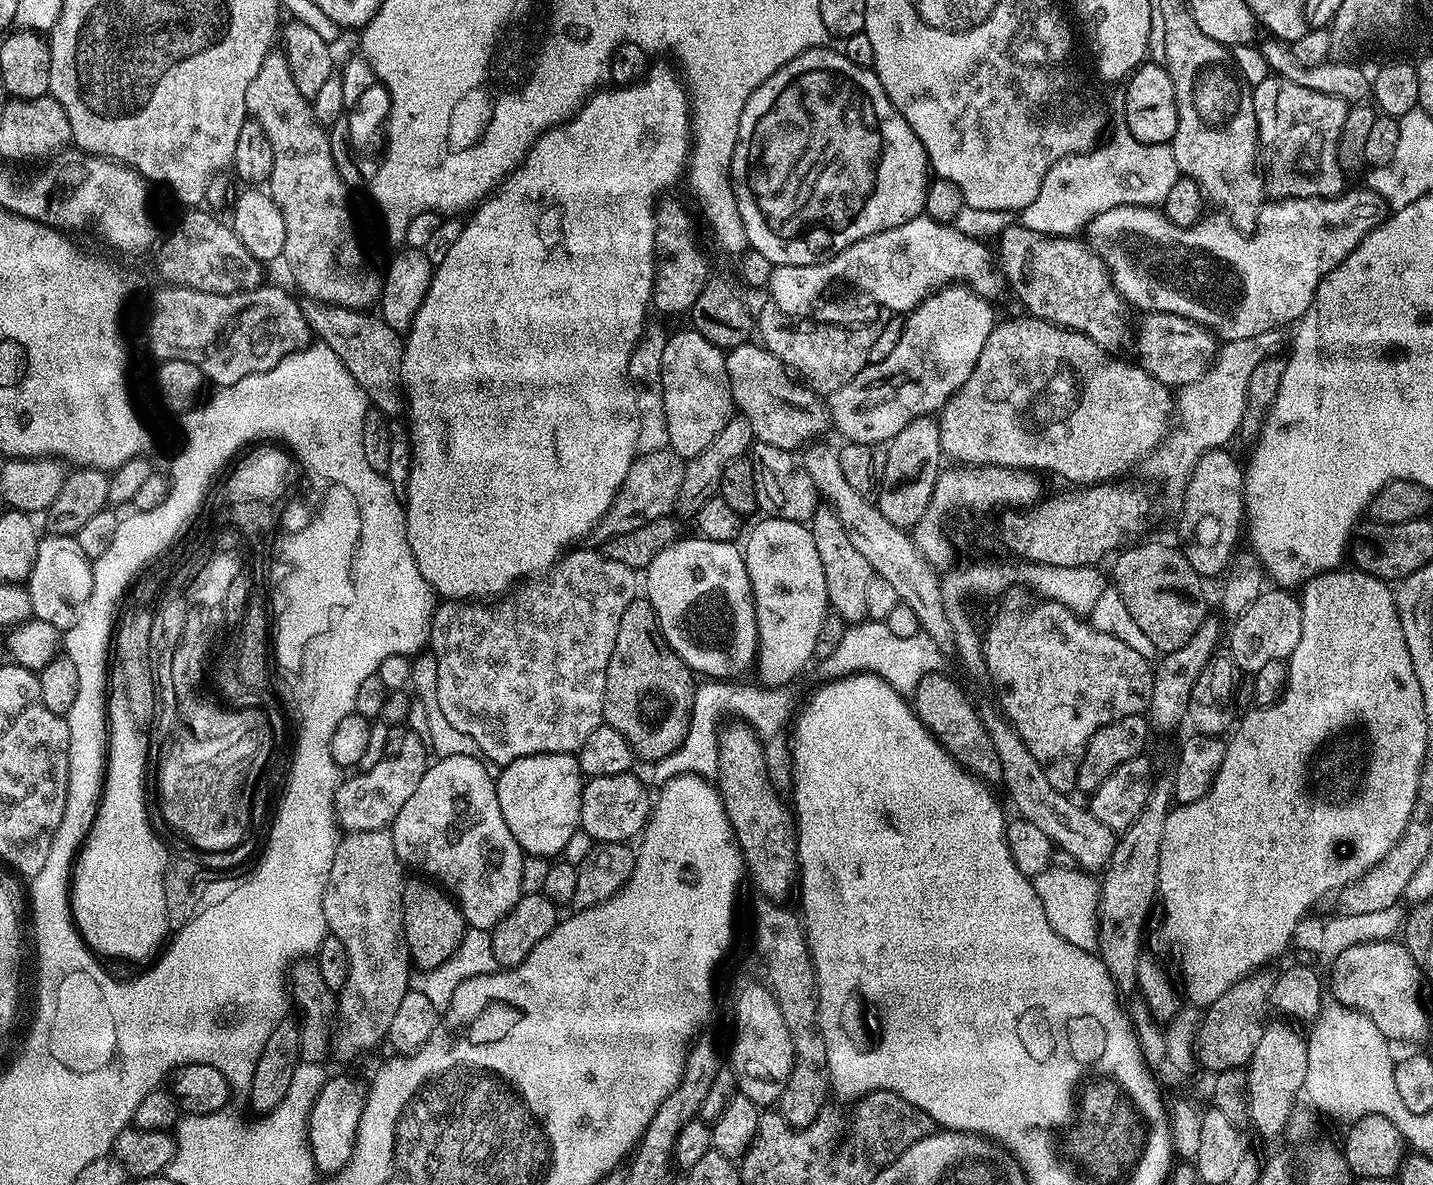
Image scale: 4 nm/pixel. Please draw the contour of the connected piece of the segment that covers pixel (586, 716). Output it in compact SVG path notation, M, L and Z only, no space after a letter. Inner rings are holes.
M591 547L565 551L564 555L535 578L525 579L515 587L503 593L491 602L473 602L472 600L449 600L441 603L432 613L432 634L430 649L437 656L438 704L446 719L462 734L470 734L480 747L480 756L485 761L509 764L518 758L537 756L547 752L577 753L593 730L604 723L604 687L606 686L606 666L610 662L610 654L614 654L614 638L618 638L618 622L622 622L622 613L632 600L637 599L637 573L630 566L622 566L622 562L614 562L614 558L606 558L603 551Z

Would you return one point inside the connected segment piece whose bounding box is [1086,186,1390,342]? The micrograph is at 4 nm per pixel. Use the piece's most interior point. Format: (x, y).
(1237, 285)

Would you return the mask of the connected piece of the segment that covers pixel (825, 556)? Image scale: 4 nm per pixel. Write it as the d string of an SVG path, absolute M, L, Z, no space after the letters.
M827 506L817 507L810 521L814 546L818 546L818 558L822 562L822 574L826 574L826 594L829 609L844 619L845 625L855 626L868 620L866 614L866 589L873 576L870 562L854 550L846 530L842 530L842 522Z

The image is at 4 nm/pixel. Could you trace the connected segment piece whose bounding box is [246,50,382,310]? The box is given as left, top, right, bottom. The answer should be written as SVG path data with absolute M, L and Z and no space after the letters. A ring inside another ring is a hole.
M283 51L266 54L250 90L246 90L248 116L260 123L262 130L274 146L274 170L270 181L270 195L282 210L282 222L286 222L286 246L282 264L288 267L292 280L308 295L312 302L335 304L337 308L368 310L381 299L382 272L368 261L360 240L356 237L356 224L352 221L352 208L348 205L350 189L338 174L334 154L330 150L329 129L321 124L313 112L309 97L294 86L288 59Z

